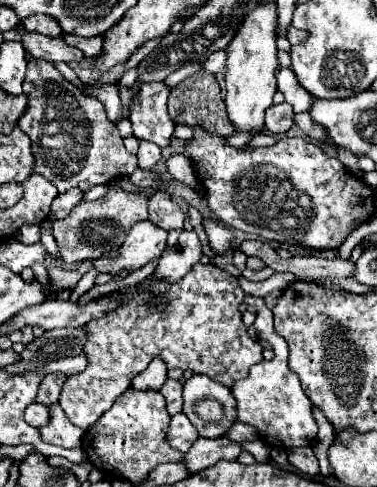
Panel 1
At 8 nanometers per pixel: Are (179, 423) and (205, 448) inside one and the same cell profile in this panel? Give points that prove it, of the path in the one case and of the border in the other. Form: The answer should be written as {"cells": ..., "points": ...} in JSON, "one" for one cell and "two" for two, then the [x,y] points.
{"cells":"two","points":[[184,454],[187,453],[189,449],[191,449],[191,447],[195,444],[195,441],[197,441],[197,439],[200,436]]}

